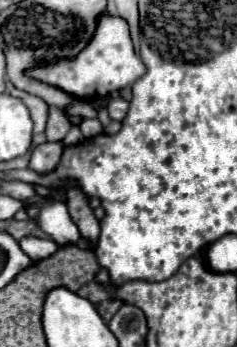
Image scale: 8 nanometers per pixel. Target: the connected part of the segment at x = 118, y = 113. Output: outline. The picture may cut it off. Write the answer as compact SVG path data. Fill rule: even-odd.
M113 97L113 99L109 101L107 109L109 109L109 115L111 115L111 119L117 119L117 121L121 121L121 119L127 115L129 103L127 103L125 99L121 99L121 97Z

